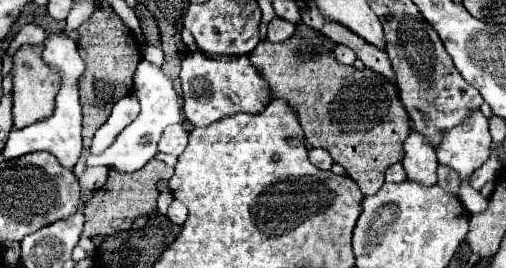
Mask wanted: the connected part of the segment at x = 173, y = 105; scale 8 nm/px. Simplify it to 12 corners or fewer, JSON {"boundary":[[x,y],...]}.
{"boundary":[[138,64],[140,116],[90,166],[140,170],[168,124],[182,98],[160,66]]}

